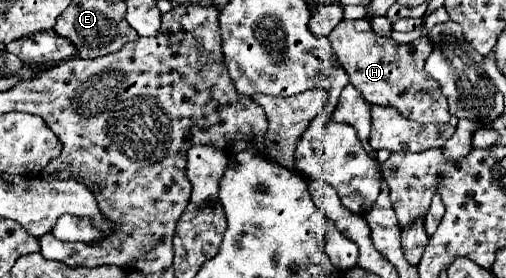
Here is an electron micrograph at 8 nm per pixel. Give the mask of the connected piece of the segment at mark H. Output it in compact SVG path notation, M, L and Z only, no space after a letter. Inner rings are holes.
M342 20L330 34L332 50L350 76L350 84L362 92L364 100L380 106L394 106L404 118L420 124L448 122L450 112L446 98L438 92L438 84L430 80L424 70L424 62L432 52L432 42L422 36L412 44L398 44L388 36L378 36L370 22L364 20Z

